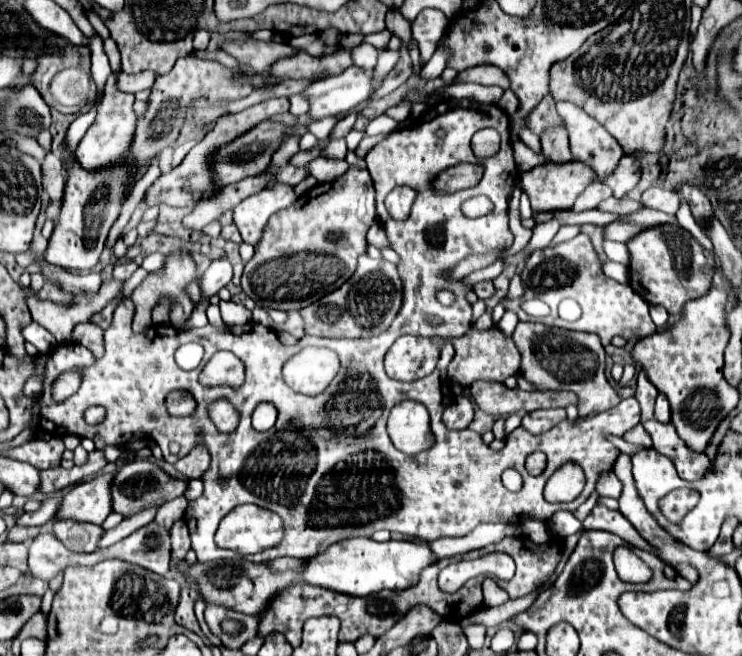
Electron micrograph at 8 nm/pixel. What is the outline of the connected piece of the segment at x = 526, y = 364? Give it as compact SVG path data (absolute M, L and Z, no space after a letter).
M518 323L512 337L522 353L520 373L538 389L564 389L576 393L580 417L612 409L622 401L604 375L606 353L596 333L568 331L542 323Z

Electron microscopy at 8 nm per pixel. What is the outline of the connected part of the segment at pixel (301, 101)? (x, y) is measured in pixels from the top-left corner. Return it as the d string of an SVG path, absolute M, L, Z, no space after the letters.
M290 95L290 103L292 103L292 107L290 107L292 115L304 115L310 109L308 99L304 99L304 95Z

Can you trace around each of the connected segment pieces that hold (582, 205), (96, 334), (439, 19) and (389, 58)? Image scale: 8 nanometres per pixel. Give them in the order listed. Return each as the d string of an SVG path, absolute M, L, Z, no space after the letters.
M602 183L590 185L590 187L576 199L576 203L572 205L570 211L580 213L580 211L588 211L588 209L598 209L598 205L600 205L604 199L610 199L610 197L612 197L612 189L608 189L606 185L602 185Z
M80 323L72 331L72 341L88 347L96 357L102 357L102 329L92 323Z
M438 9L420 11L420 15L412 23L412 37L418 39L420 55L424 61L428 61L436 51L438 41L444 35L446 27L448 27L448 19Z
M382 50L379 53L377 66L374 70L374 93L379 89L382 81L397 64L397 52L393 50Z

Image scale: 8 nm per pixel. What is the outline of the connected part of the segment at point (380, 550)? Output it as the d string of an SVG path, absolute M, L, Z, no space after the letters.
M352 537L352 539L338 541L336 545L330 545L328 551L310 559L304 569L304 581L310 585L338 591L338 593L366 597L382 589L414 587L420 581L420 573L426 567L434 565L436 561L440 561L440 557L430 549L428 543L394 541L394 539L378 543L374 539Z

